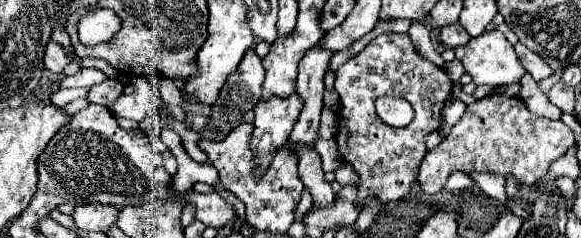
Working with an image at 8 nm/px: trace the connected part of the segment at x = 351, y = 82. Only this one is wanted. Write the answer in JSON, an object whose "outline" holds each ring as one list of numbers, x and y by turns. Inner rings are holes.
{"outline":[[388,32,376,36,358,56,336,70,334,90,340,96,338,152,360,176,356,186,356,208,362,210,368,200,388,204,408,196,412,184,418,180,422,158,426,156,426,136,440,130,442,108,452,98,452,80,448,74,424,60,412,46,408,34],[386,94,404,98,412,104,416,116,408,126,392,128,378,118,374,102,378,96]]}

